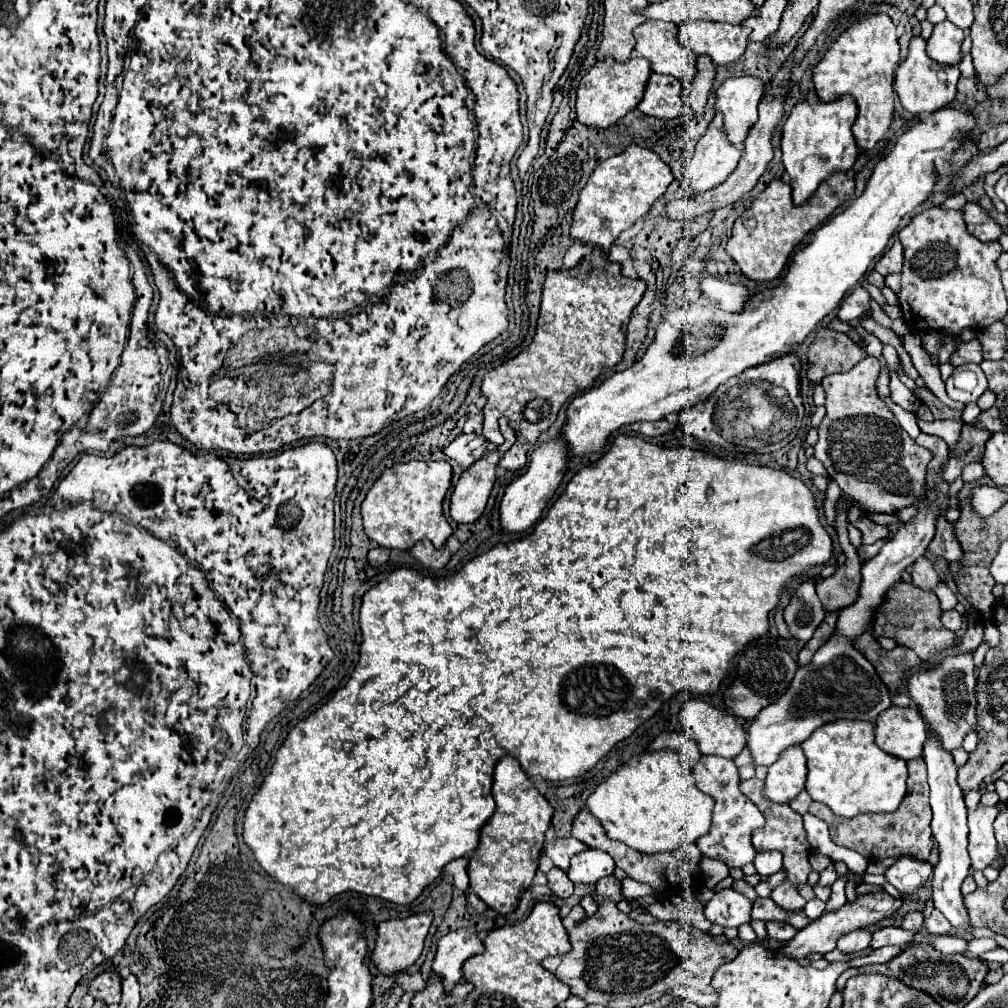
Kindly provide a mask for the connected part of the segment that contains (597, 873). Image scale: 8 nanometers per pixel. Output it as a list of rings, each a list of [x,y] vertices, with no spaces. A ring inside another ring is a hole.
[[[585,849],[571,857],[569,879],[573,883],[597,883],[601,877],[611,875],[615,869],[613,859],[601,849]]]

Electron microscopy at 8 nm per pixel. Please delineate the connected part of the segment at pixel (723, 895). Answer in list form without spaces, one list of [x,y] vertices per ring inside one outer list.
[[[721,889],[705,905],[705,917],[723,927],[739,927],[751,921],[751,907],[753,901],[745,895],[733,889]]]

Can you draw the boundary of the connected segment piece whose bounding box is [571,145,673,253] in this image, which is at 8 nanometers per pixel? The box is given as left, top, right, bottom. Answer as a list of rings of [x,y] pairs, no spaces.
[[[629,145],[623,153],[609,157],[591,173],[587,185],[579,193],[579,203],[571,223],[571,237],[583,243],[599,245],[607,253],[619,233],[643,217],[665,193],[671,181],[673,173],[669,165],[663,163],[655,151],[643,149],[639,145]]]

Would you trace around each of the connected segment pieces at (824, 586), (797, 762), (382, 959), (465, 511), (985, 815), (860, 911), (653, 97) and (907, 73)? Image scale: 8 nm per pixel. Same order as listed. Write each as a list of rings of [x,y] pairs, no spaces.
[[[837,507],[837,535],[847,555],[847,561],[835,569],[835,573],[817,585],[817,595],[827,611],[835,611],[843,605],[855,603],[861,585],[861,561],[857,549],[847,537],[847,511]]]
[[[801,745],[787,747],[779,759],[769,767],[765,779],[765,797],[775,803],[789,803],[805,789],[807,767]]]
[[[419,913],[407,919],[391,919],[379,923],[375,949],[371,953],[375,967],[383,975],[397,975],[407,971],[423,951],[423,941],[431,921],[431,913]]]
[[[499,419],[499,425],[505,443],[487,451],[475,465],[465,469],[451,493],[451,517],[457,523],[475,523],[481,517],[495,483],[495,467],[515,443],[515,431],[507,419]]]
[[[979,803],[975,811],[967,811],[967,825],[969,825],[969,855],[971,867],[975,871],[985,869],[999,857],[997,841],[993,833],[993,821],[997,817],[997,807],[985,807]]]
[[[879,891],[879,893],[865,893],[865,895],[859,895],[853,903],[845,903],[841,909],[837,911],[829,911],[829,913],[823,913],[819,919],[811,921],[805,929],[801,929],[785,947],[781,947],[777,951],[777,955],[781,957],[791,957],[791,959],[803,959],[807,957],[809,953],[827,953],[827,951],[833,951],[839,937],[855,931],[855,929],[863,929],[863,927],[871,927],[871,925],[877,925],[889,917],[893,917],[899,907],[903,905],[903,895],[901,897],[893,897],[889,895],[887,891]]]
[[[651,73],[637,109],[657,119],[679,117],[683,111],[687,111],[687,105],[683,105],[681,97],[681,81],[671,75]]]
[[[913,37],[911,45],[909,45],[907,59],[897,67],[893,89],[899,95],[899,101],[901,101],[903,109],[907,109],[909,113],[913,113],[913,115],[935,113],[935,111],[943,109],[945,105],[949,105],[955,99],[957,79],[959,79],[959,69],[957,67],[935,65],[935,61],[931,61],[927,57],[925,41],[921,37]]]

